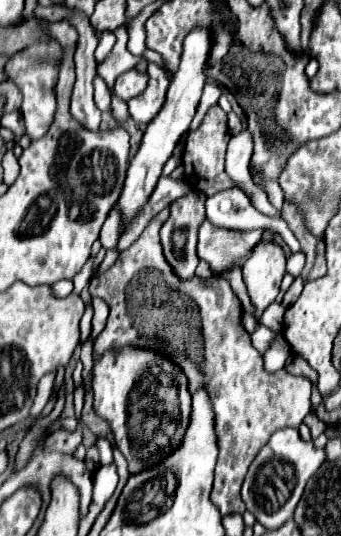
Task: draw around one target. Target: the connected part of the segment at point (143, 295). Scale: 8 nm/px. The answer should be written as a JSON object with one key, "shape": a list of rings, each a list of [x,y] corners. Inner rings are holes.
{"shape":[[[169,208],[163,209],[147,225],[139,239],[119,255],[107,273],[91,279],[89,293],[109,305],[107,325],[99,333],[93,353],[101,355],[107,349],[121,349],[125,345],[161,347],[165,349],[163,353],[185,371],[191,393],[201,385],[209,391],[219,439],[211,501],[223,515],[245,513],[239,491],[247,467],[277,429],[303,423],[311,405],[311,381],[289,375],[285,369],[277,373],[263,369],[261,353],[253,349],[249,333],[239,323],[241,305],[227,279],[211,277],[209,281],[201,281],[193,277],[181,281],[171,271],[159,241],[159,229],[167,217]]]}

